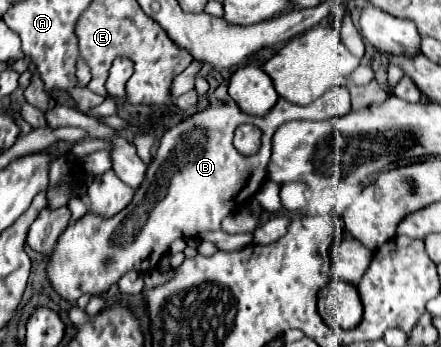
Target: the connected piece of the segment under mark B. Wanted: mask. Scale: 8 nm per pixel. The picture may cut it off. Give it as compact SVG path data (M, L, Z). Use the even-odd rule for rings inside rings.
M346 87L328 89L308 107L278 99L272 111L264 117L244 115L234 101L212 101L208 109L184 119L162 135L156 157L146 171L144 183L134 193L132 205L110 219L100 219L86 213L82 219L68 225L68 229L60 235L46 267L46 277L52 289L64 301L76 303L76 299L82 295L106 293L110 285L114 285L126 271L134 269L146 273L156 269L174 239L190 239L200 231L220 229L222 219L234 207L238 191L246 185L246 179L252 173L256 183L262 183L266 165L270 161L272 135L282 123L328 121L346 115L348 109L350 93ZM242 123L252 123L262 131L262 145L256 155L242 155L232 143L232 133ZM164 167L170 167L168 177L164 177Z

